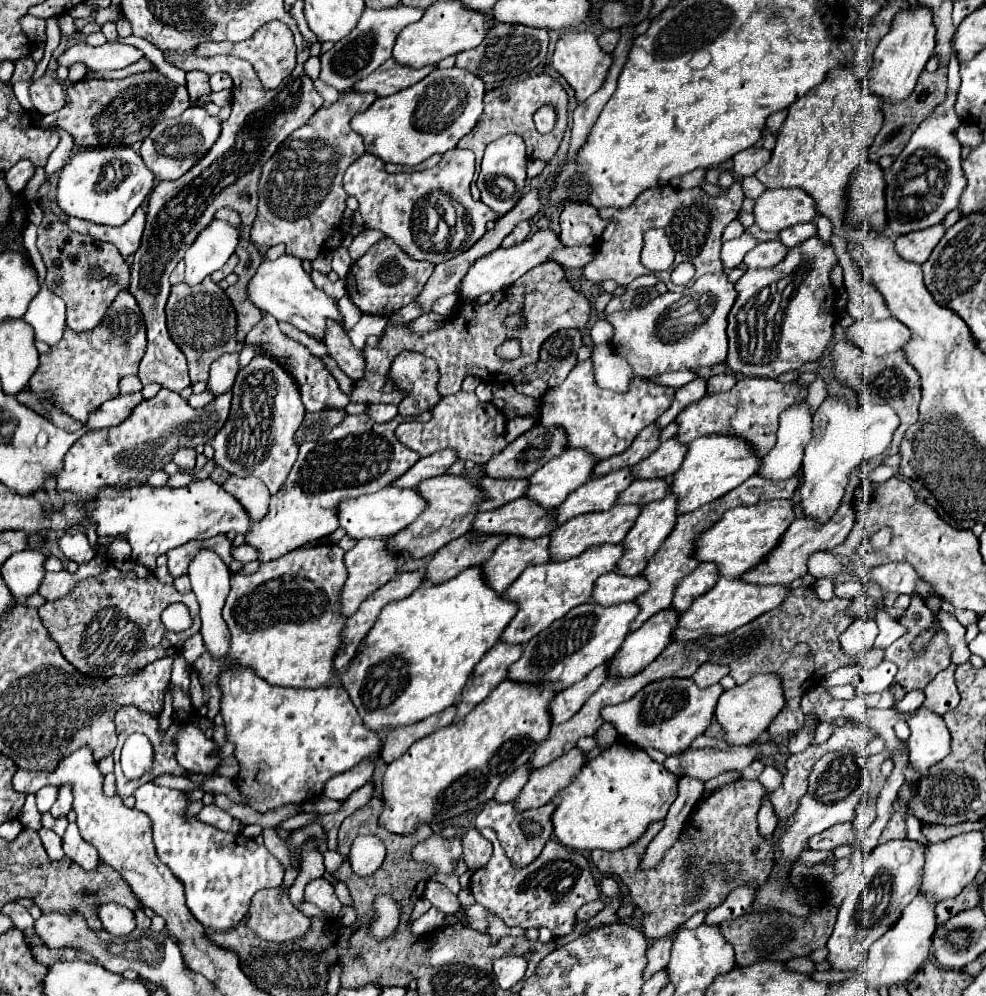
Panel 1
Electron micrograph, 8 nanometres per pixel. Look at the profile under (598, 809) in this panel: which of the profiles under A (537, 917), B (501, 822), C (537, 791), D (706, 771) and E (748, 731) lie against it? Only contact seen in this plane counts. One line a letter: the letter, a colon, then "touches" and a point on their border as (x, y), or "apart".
A: touches (570, 848)
B: touches (550, 817)
C: touches (570, 780)
D: touches (669, 771)
E: apart

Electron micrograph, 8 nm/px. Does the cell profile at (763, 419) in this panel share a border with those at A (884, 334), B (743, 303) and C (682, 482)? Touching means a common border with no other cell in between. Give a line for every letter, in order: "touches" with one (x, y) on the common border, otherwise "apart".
A: apart
B: touches (761, 376)
C: touches (727, 436)

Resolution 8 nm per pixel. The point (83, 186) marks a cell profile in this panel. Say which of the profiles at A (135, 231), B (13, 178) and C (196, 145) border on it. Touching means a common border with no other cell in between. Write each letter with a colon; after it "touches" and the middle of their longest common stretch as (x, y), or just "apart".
A: touches (102, 224)
B: apart
C: touches (146, 166)

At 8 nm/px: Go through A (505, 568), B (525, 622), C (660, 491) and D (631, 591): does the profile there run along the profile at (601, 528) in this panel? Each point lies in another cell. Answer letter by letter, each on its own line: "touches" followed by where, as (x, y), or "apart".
A: touches (548, 548)
B: touches (585, 550)
C: touches (628, 503)
D: apart

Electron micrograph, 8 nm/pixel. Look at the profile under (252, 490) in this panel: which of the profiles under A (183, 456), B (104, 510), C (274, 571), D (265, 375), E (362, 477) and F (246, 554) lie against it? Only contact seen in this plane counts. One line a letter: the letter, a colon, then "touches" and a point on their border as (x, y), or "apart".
A: apart
B: touches (238, 499)
C: apart
D: touches (254, 477)
E: touches (266, 512)
F: apart

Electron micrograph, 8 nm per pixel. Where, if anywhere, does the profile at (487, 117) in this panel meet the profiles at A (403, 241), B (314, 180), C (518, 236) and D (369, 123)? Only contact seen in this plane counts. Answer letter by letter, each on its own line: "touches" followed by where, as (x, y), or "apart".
A: touches (474, 171)
B: apart
C: apart
D: touches (476, 122)

